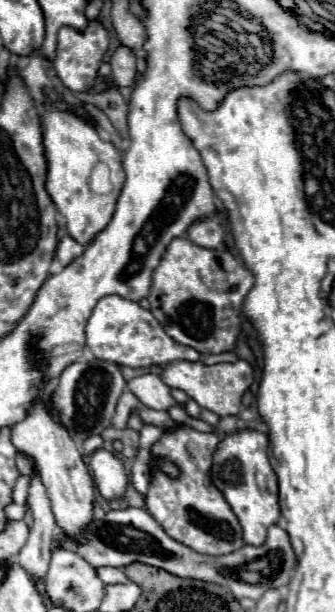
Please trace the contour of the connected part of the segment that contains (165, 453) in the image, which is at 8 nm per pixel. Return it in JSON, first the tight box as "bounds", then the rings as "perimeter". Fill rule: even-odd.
{"bounds":[146,426,244,556],"perimeter":[[[180,426],[172,432],[162,434],[162,438],[152,446],[152,456],[174,462],[180,468],[180,476],[168,478],[158,468],[152,468],[150,490],[146,494],[148,512],[158,520],[168,536],[200,554],[212,556],[224,556],[244,546],[242,528],[236,514],[210,482],[212,452],[216,450],[218,442],[220,438],[216,434],[204,434],[188,426]]]}

